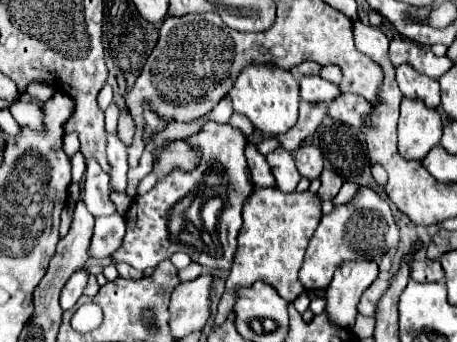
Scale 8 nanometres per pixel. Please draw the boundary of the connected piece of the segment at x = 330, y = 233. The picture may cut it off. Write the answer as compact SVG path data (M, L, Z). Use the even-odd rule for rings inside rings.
M359 187L349 203L335 207L329 215L321 219L305 251L305 261L299 271L299 279L305 285L305 289L327 289L335 269L343 261L351 261L351 259L379 261L383 253L387 251L393 253L397 243L399 243L399 229L391 215L389 203L373 189Z

